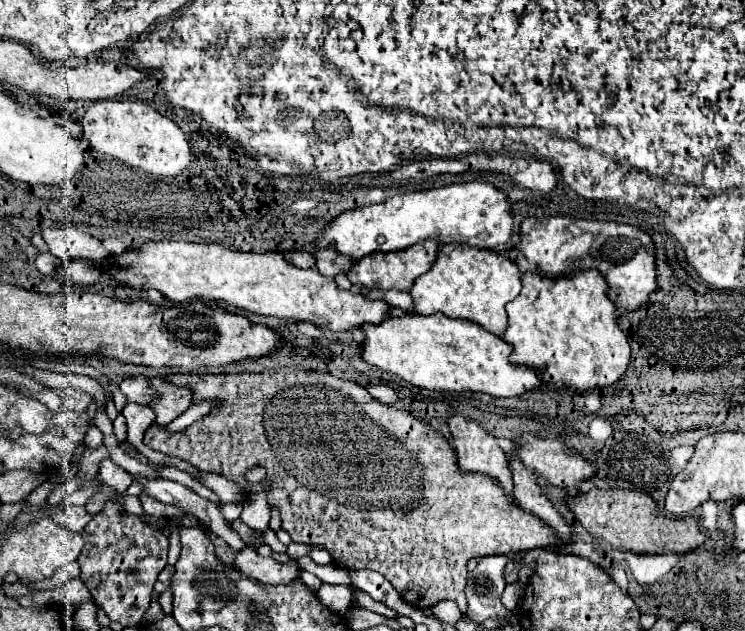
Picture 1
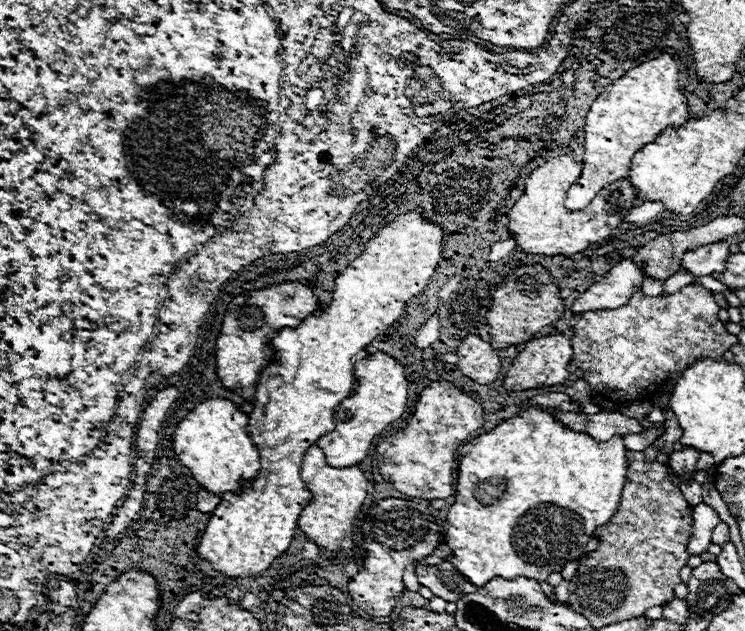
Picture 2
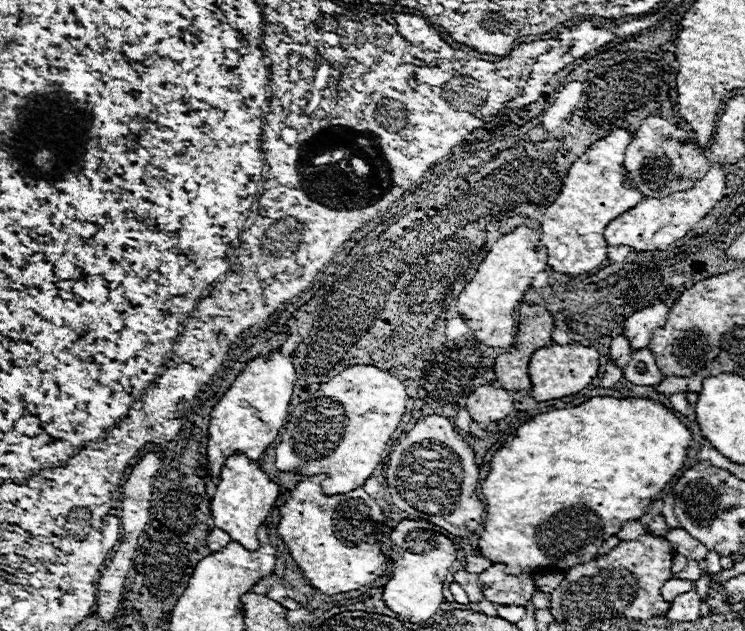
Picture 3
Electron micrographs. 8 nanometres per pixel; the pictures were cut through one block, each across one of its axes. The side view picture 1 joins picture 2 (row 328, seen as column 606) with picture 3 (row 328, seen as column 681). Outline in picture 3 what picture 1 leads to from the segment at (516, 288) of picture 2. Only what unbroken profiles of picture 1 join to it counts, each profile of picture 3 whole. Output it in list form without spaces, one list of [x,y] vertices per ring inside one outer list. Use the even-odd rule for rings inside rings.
[[[522,302],[518,308],[518,332],[514,336],[514,344],[500,354],[494,360],[494,372],[496,372],[496,380],[502,388],[506,390],[530,390],[530,376],[528,376],[528,360],[530,356],[552,342],[552,330],[554,330],[554,320],[550,316],[550,312],[540,306],[540,304],[530,304],[530,302]]]

